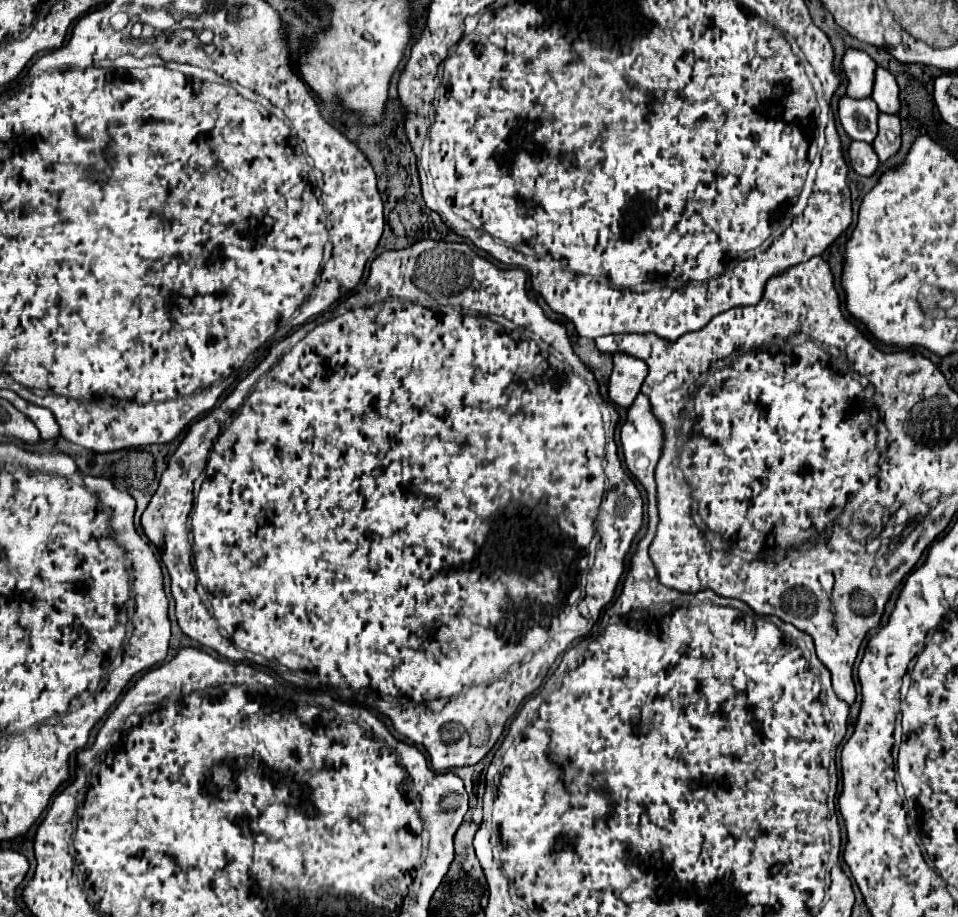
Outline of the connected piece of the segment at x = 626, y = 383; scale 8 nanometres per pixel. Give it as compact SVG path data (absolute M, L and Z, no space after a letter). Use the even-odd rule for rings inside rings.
M615 352L613 366L615 368L609 378L609 398L619 406L629 408L647 376L647 364L635 356L625 356L625 352Z

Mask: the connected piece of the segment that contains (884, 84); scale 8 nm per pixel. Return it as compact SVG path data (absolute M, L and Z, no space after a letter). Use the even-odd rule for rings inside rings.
M877 66L877 72L875 72L875 84L873 84L871 98L877 102L881 112L897 114L897 110L899 110L899 88L897 88L897 82L891 76L891 72L881 68L881 66Z

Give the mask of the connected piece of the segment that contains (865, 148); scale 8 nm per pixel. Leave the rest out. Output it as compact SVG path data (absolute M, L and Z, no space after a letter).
M853 140L849 144L849 162L851 162L851 168L861 176L871 176L879 166L879 158L873 146L859 140Z

